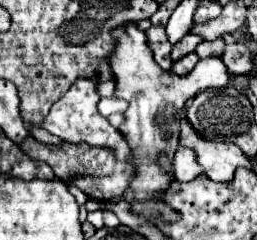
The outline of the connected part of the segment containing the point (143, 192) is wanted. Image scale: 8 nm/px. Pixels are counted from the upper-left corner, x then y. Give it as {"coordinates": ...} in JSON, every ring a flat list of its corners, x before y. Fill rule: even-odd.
{"coordinates":[[135,23,117,27,117,31,113,31,111,35,115,45,107,55,109,59,107,63,115,79,115,97,125,99,129,103,129,109,123,113,125,123,119,127,119,131,123,133,127,145,131,147,131,159,129,159,129,163,133,165,133,179,129,183,133,191,131,211,149,223,155,223,157,219,171,223,179,219,179,215,175,215,175,211,167,207,167,203,163,201,163,191,167,191,167,187,171,185,173,173,171,169,163,169,157,163,157,159,161,153,167,153,167,157,173,159,173,153,179,149,181,109,197,93,210,88,225,87,229,81,227,67,223,65,221,59,201,59,191,73,179,77,173,71,163,71,155,63,147,37]]}

